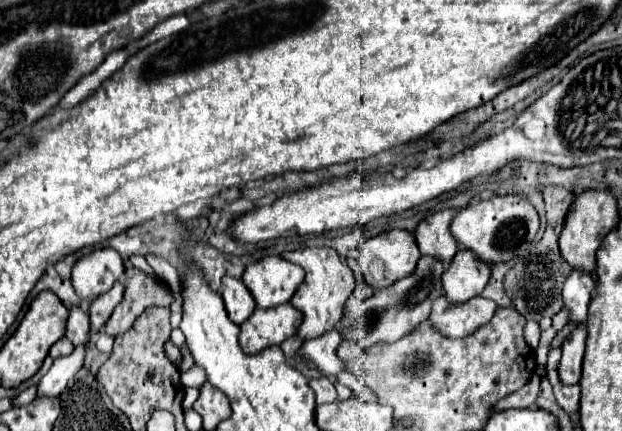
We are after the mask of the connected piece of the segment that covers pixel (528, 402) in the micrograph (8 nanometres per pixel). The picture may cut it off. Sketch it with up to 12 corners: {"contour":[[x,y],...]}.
{"contour":[[534,374],[524,388],[502,398],[494,412],[532,408],[540,378]]}

